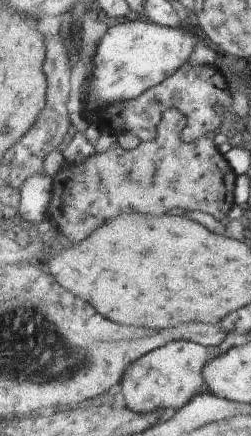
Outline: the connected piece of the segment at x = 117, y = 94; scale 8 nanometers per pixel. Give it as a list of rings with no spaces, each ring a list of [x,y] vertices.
[[[193,16],[189,19],[190,23],[174,28],[135,17],[105,30],[105,35],[97,46],[92,78],[84,86],[86,104],[100,108],[106,104],[112,105],[112,102],[133,100],[149,88],[164,82],[166,78],[174,76],[182,66],[188,64],[190,54],[202,42],[193,28]]]

